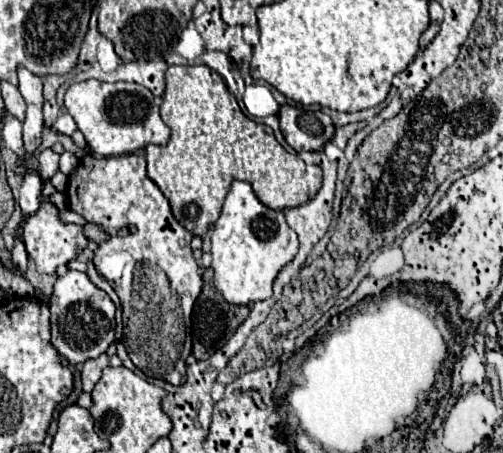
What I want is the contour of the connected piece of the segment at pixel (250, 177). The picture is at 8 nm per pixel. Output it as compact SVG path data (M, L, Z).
M204 64L198 66L168 66L166 70L166 90L162 94L160 106L162 120L172 130L166 146L148 146L148 178L162 190L172 206L174 218L190 230L194 236L204 236L210 224L220 216L226 192L232 180L246 180L252 184L258 200L272 208L284 210L300 206L316 196L322 182L322 170L316 164L304 164L298 154L284 150L274 138L274 130L266 124L256 124L238 106L234 94L226 88L222 76Z

